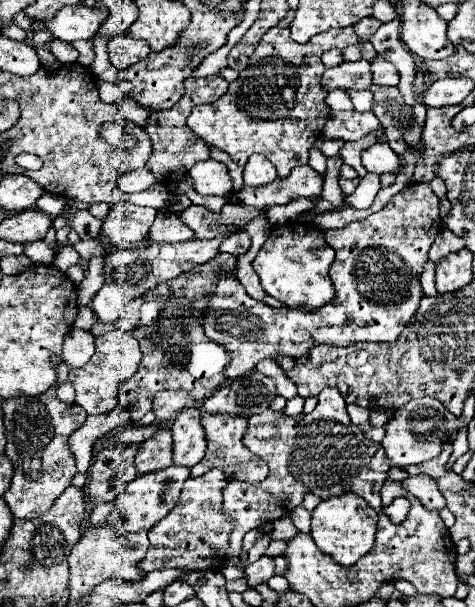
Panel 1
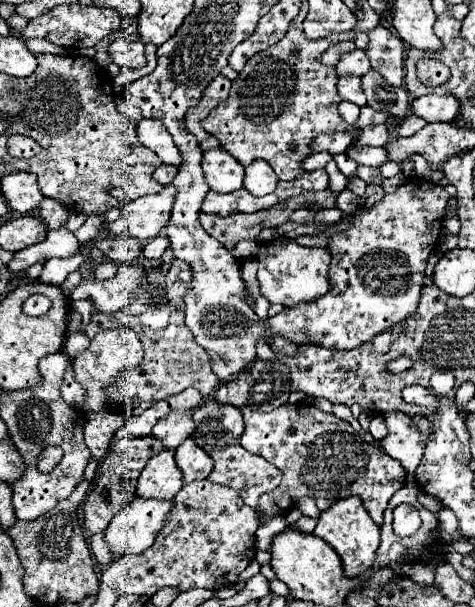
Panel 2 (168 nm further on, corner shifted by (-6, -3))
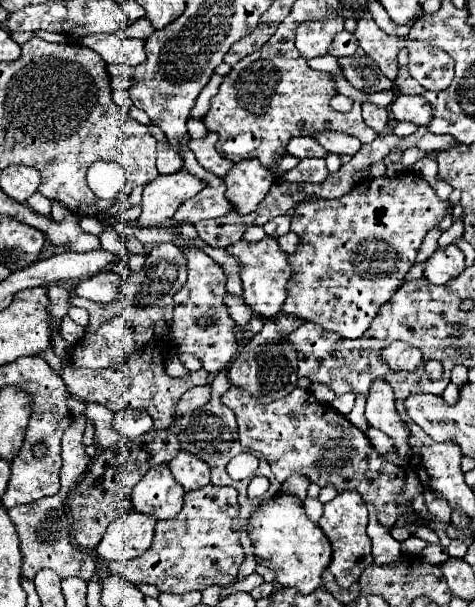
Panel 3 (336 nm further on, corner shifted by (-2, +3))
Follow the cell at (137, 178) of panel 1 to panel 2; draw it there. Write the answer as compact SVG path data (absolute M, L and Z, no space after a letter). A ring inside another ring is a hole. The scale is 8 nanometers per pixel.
M161 165L155 171L155 181L159 181L161 185L169 185L175 175L177 175L177 167L173 167L173 165Z

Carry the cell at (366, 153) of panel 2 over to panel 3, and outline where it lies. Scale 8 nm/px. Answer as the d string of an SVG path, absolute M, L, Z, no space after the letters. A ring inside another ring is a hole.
M327 131L327 133L319 133L315 135L315 139L329 151L329 153L347 153L347 155L355 155L363 143L357 137L345 135L345 133L335 133L335 131Z

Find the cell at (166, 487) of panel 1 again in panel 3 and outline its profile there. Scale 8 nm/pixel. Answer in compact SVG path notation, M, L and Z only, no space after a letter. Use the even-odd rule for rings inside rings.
M131 509L109 523L101 543L97 545L97 555L107 561L129 561L143 555L151 545L155 521L155 515Z

